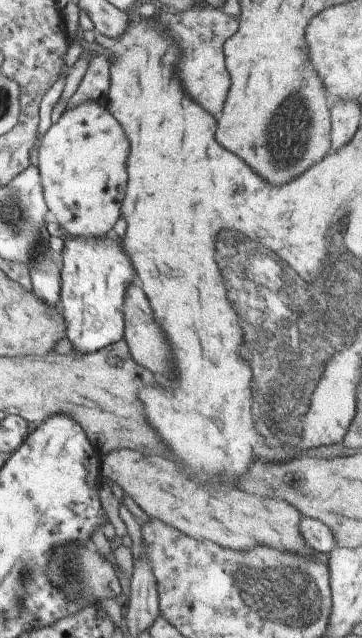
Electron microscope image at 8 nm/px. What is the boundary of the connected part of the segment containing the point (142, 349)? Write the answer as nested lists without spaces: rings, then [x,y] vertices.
[[[133,284],[125,290],[123,308],[124,329],[122,338],[126,342],[131,358],[139,367],[147,369],[153,374],[159,374],[163,378],[173,378],[175,374],[171,372],[171,362],[169,362],[169,346],[165,342],[165,336],[159,332],[157,324],[153,322],[153,314],[149,310],[149,304],[145,302],[145,296],[139,288]]]

